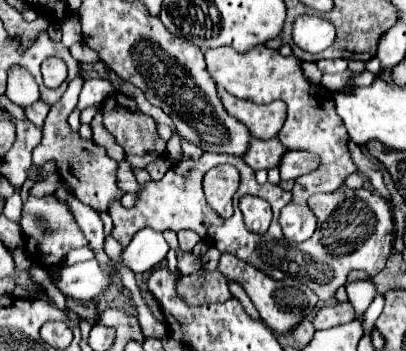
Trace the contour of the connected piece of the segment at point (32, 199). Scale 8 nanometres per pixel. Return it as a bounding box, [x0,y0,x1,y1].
[20,194,88,260]

